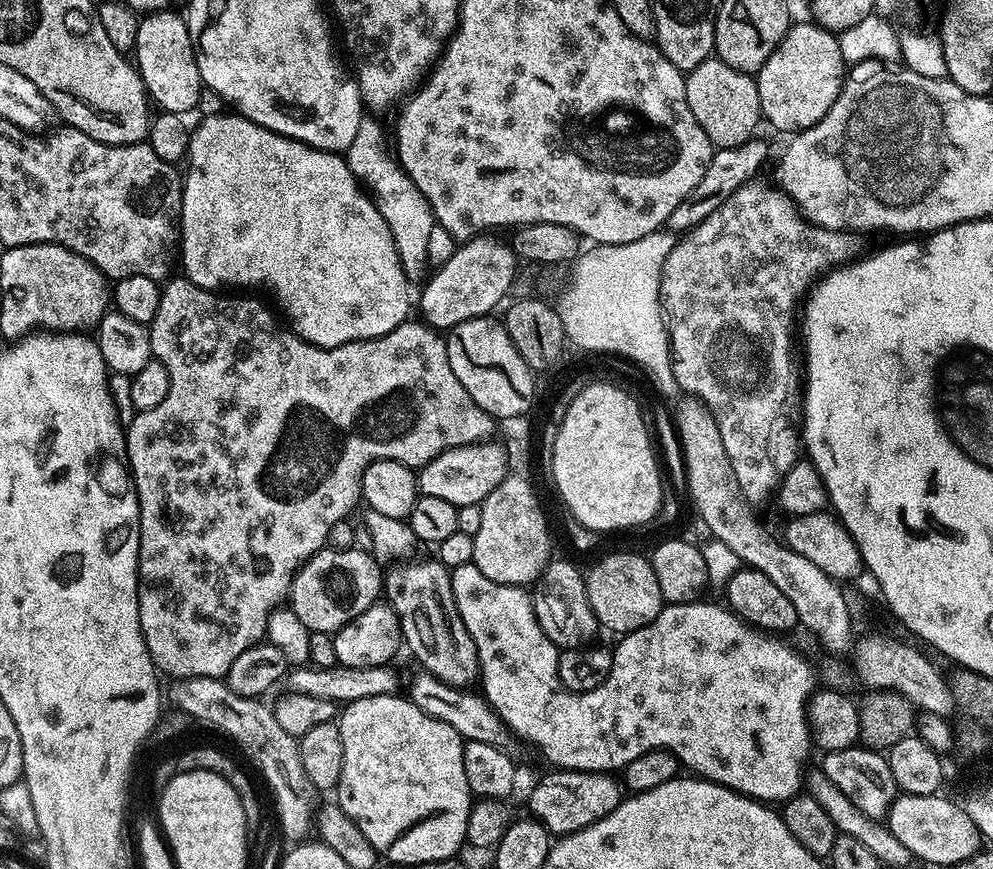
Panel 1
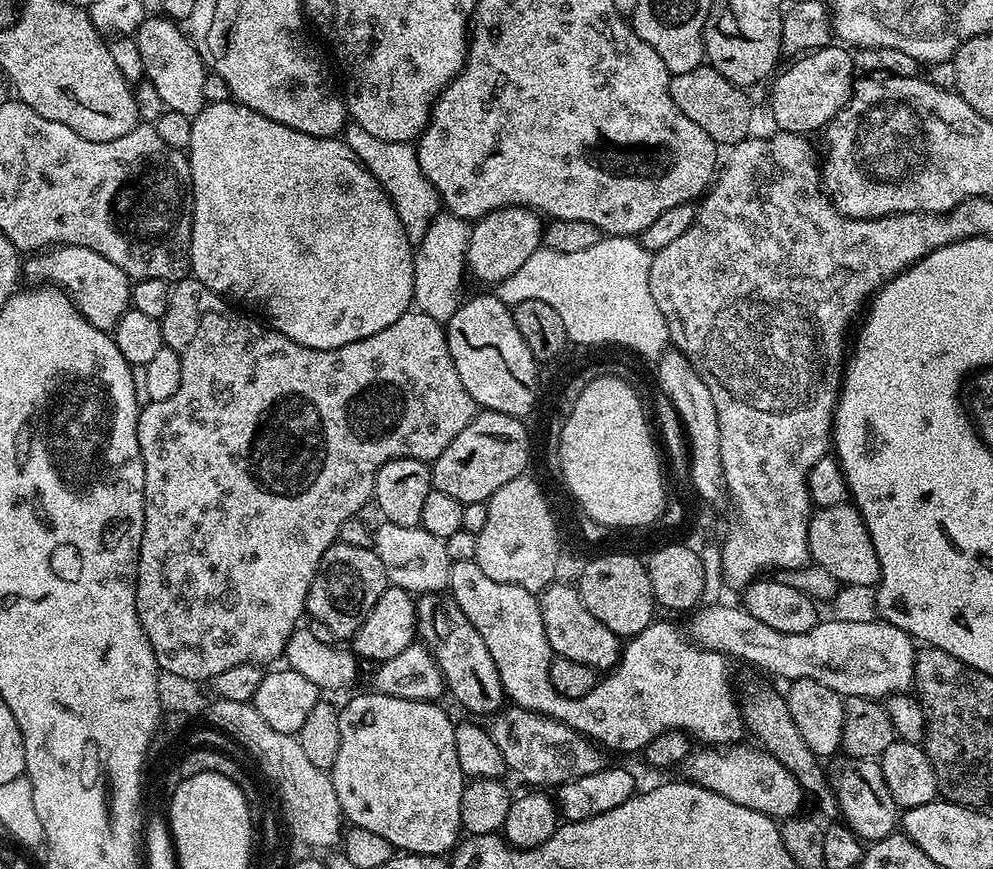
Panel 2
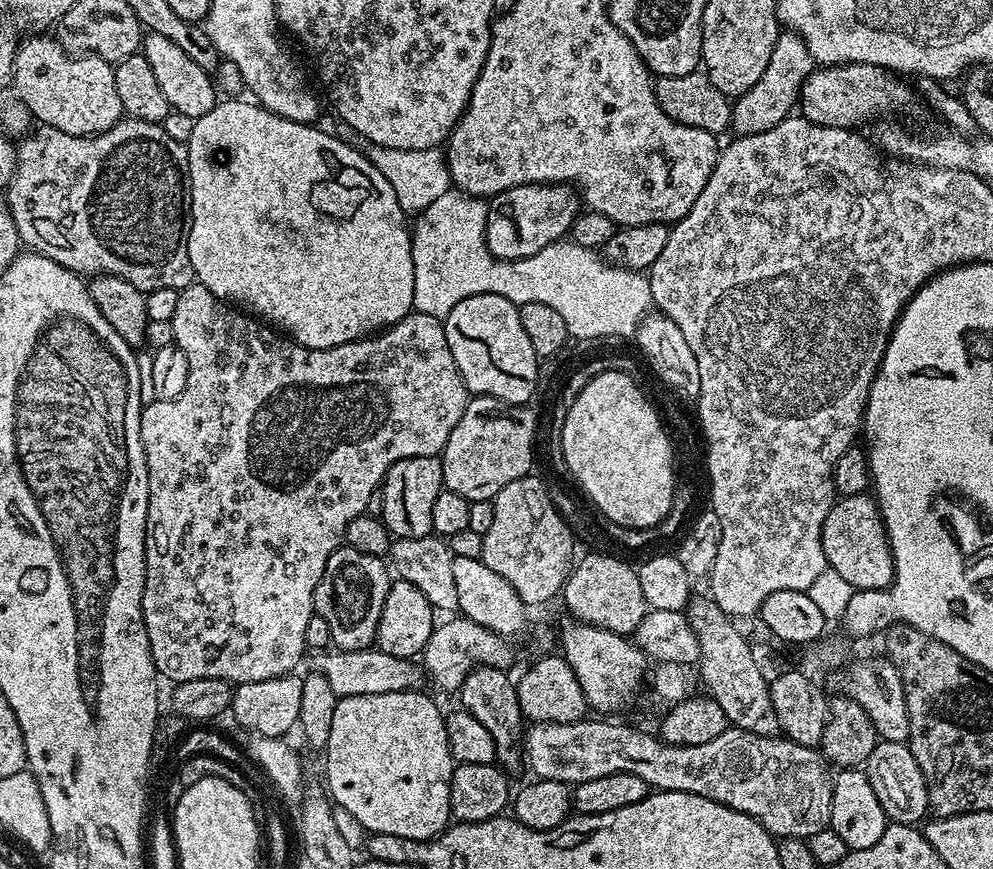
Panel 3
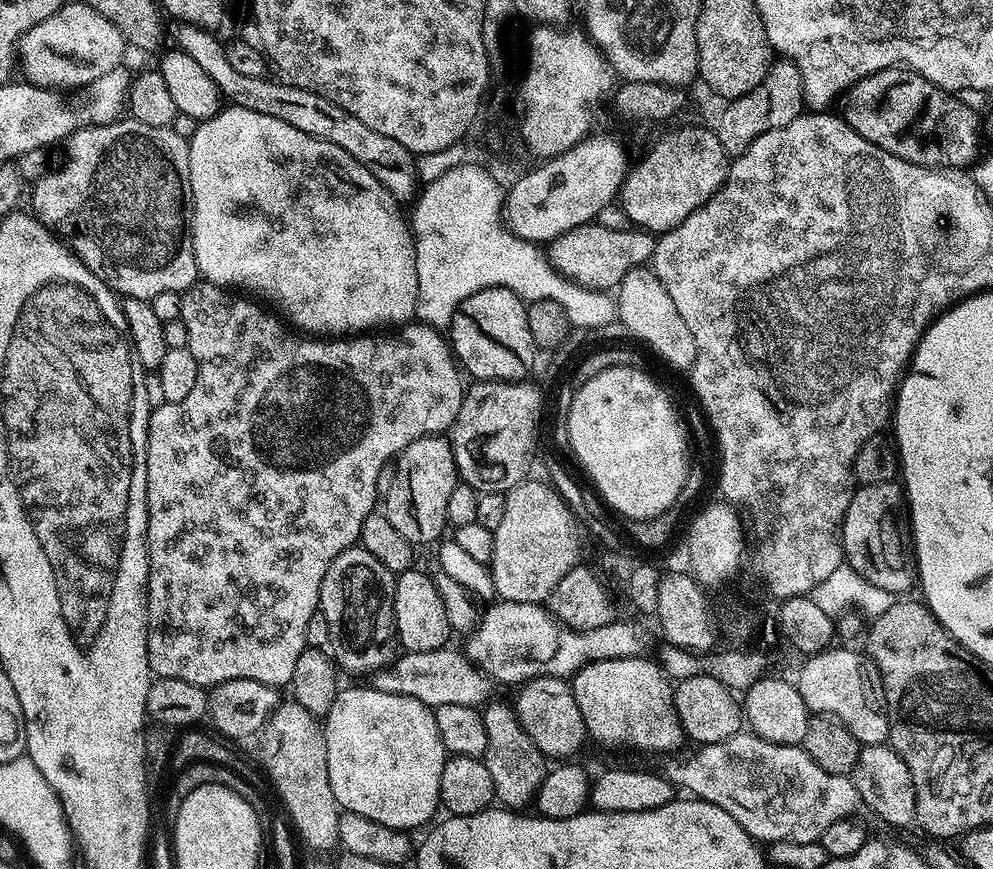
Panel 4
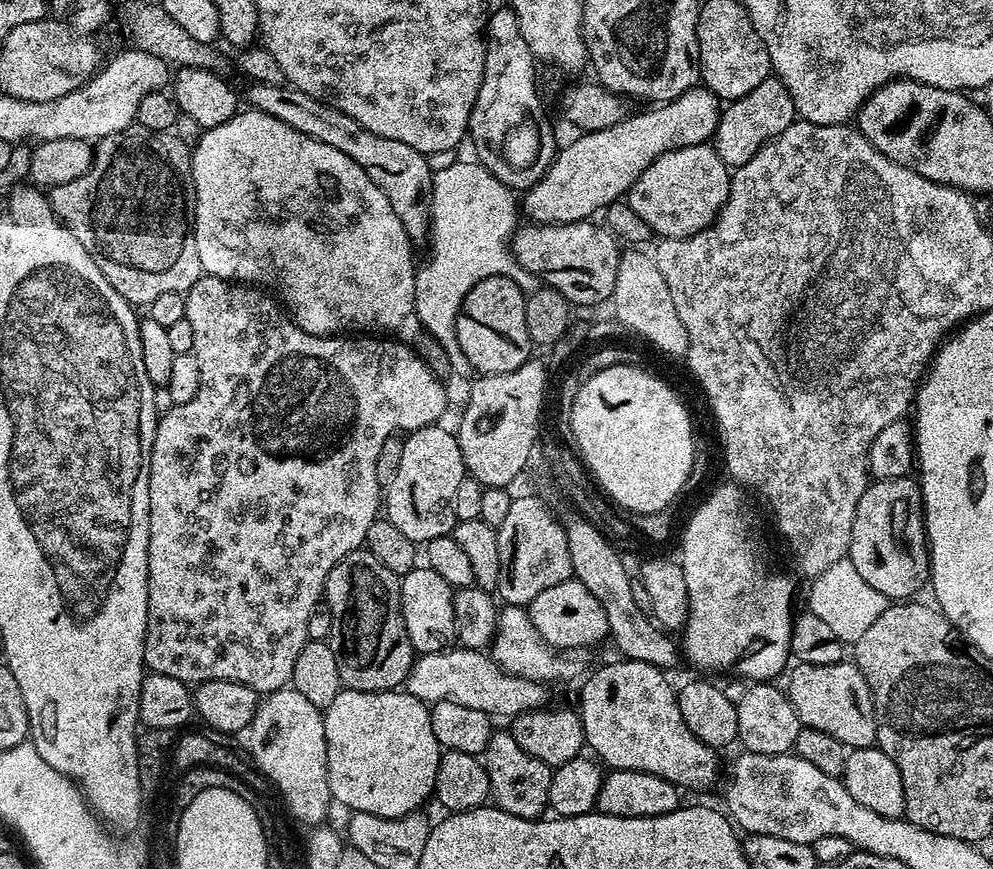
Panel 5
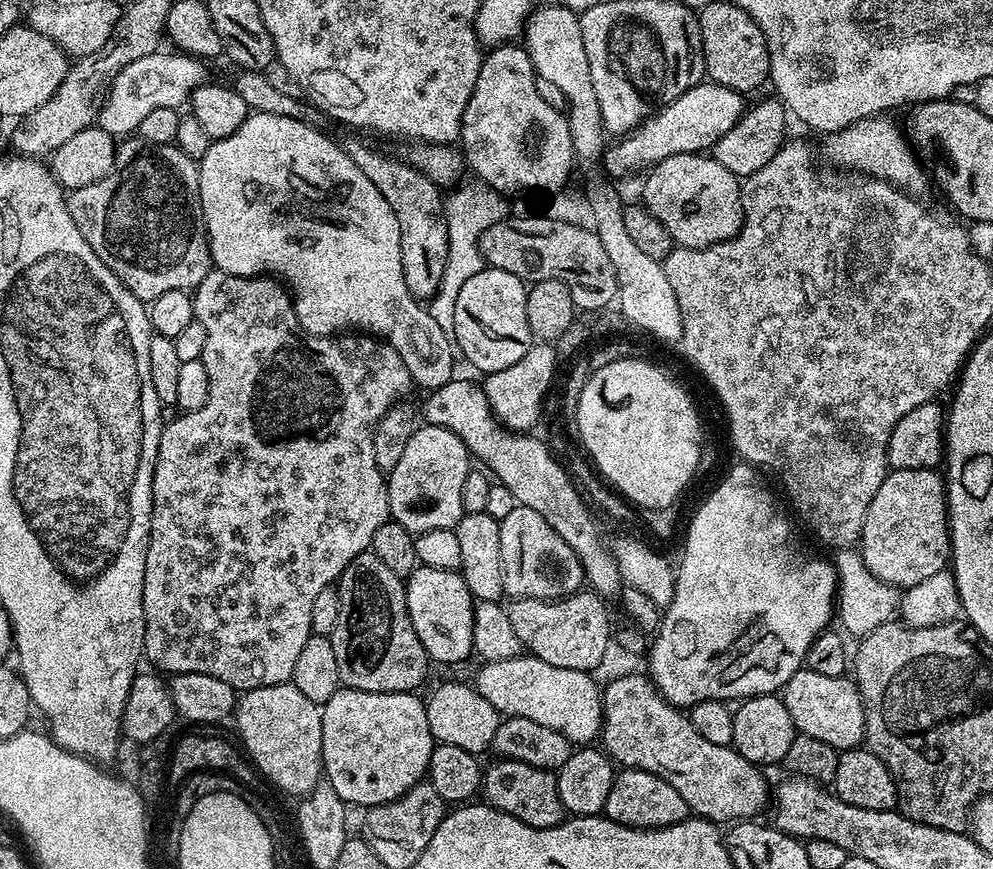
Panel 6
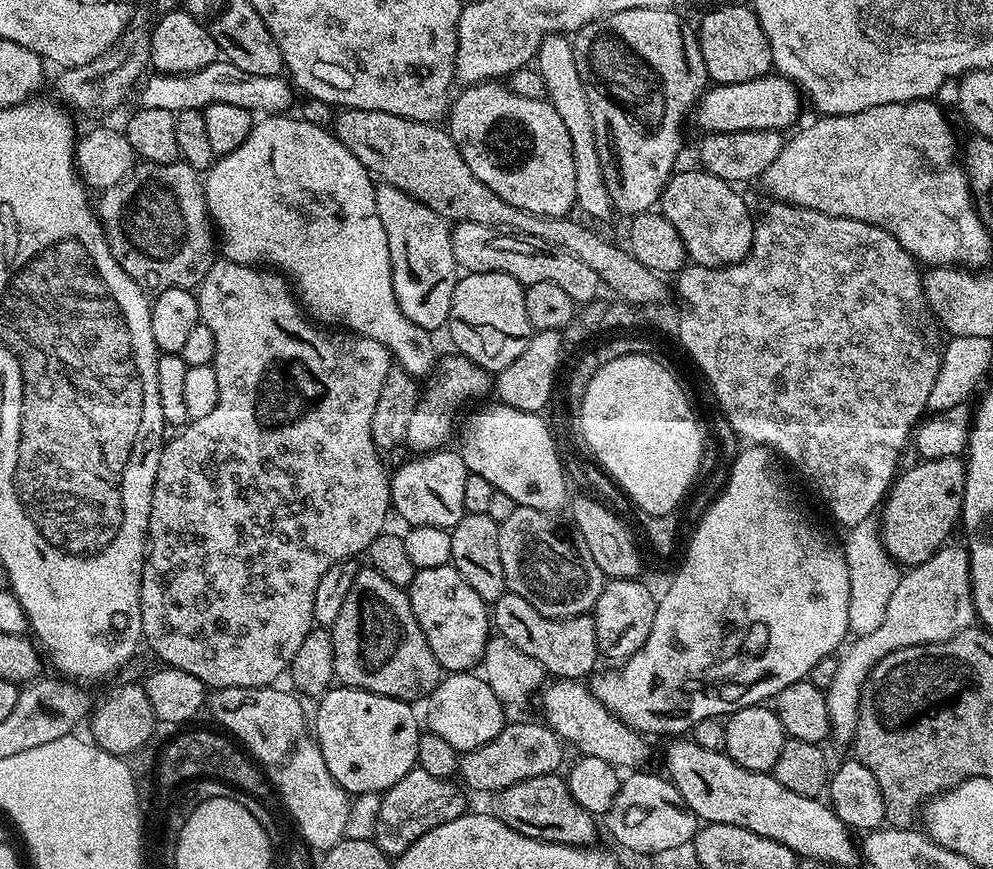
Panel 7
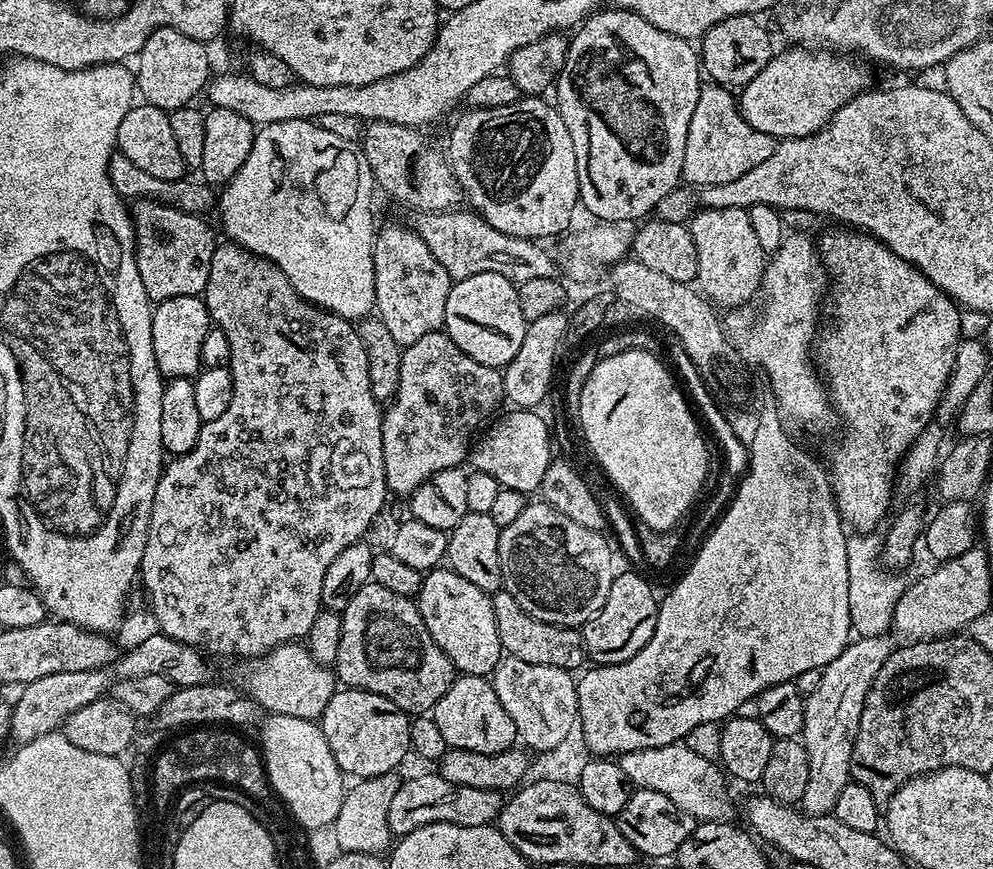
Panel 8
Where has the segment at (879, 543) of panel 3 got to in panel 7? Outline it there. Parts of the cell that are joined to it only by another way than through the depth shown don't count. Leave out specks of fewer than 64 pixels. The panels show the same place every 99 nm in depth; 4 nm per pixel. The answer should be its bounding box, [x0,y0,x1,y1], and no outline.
[879,456,966,566]

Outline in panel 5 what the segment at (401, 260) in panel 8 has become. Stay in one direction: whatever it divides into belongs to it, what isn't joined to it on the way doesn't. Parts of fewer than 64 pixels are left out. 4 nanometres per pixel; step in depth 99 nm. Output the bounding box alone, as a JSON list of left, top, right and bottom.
[248,83,434,242]

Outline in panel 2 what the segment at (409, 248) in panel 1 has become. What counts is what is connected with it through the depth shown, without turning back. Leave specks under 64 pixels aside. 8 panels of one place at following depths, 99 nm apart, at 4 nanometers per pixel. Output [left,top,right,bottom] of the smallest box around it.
[342,123,442,242]

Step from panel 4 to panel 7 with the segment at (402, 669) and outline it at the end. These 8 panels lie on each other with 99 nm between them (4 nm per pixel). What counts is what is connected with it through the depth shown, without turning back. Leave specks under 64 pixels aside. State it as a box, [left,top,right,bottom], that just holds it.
[542,678,648,770]

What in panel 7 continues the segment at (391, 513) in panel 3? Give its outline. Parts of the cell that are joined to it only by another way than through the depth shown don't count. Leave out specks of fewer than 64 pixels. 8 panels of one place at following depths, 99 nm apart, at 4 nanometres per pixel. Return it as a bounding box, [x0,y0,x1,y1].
[390,450,469,529]

